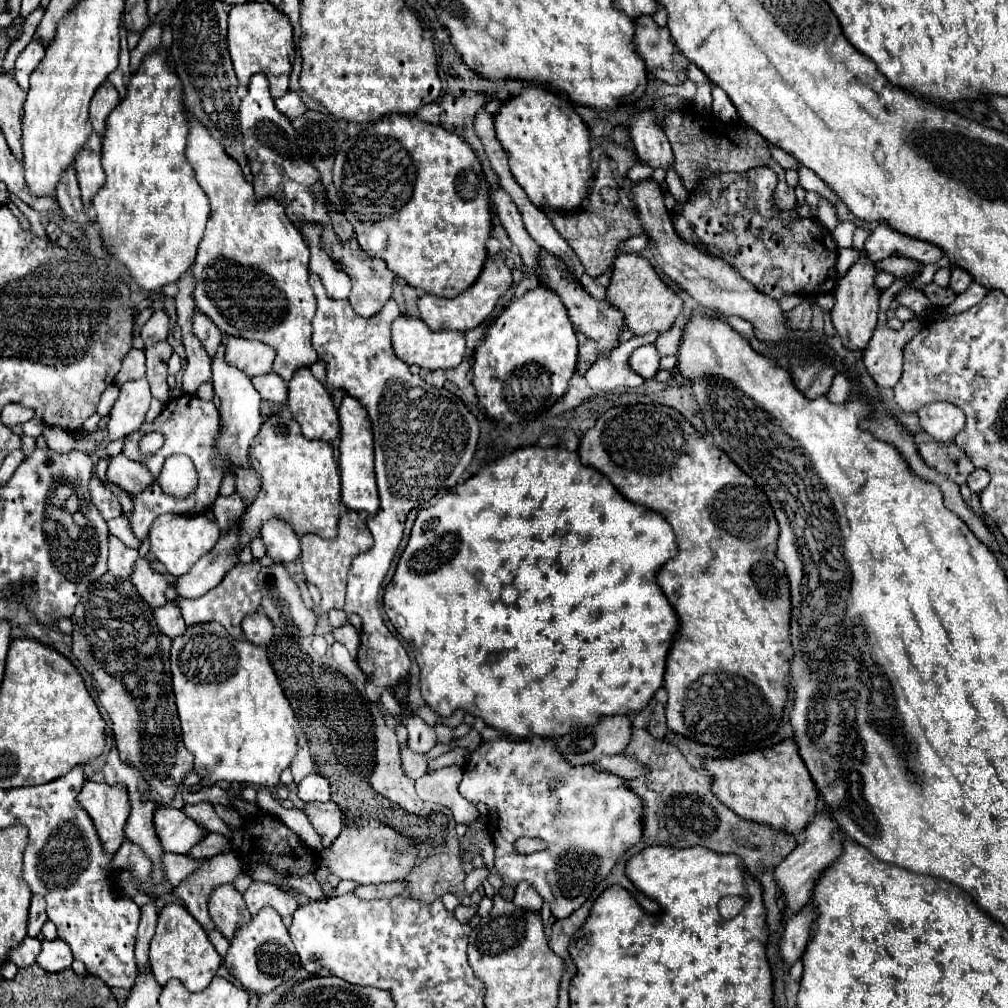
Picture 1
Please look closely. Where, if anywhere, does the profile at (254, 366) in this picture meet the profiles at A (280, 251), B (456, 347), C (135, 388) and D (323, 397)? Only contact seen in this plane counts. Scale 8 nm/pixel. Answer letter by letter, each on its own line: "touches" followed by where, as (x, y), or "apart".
A: touches (258, 341)
B: apart
C: apart
D: apart

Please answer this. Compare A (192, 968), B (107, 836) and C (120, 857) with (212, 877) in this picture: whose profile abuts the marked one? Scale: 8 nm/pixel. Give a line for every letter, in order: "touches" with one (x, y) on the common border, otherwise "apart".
A: touches (194, 917)
B: apart
C: apart

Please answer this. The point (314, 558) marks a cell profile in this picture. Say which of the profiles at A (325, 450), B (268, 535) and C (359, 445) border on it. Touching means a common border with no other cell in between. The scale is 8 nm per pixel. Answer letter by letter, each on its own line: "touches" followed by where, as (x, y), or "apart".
A: touches (323, 537)
B: touches (300, 549)
C: touches (358, 511)

